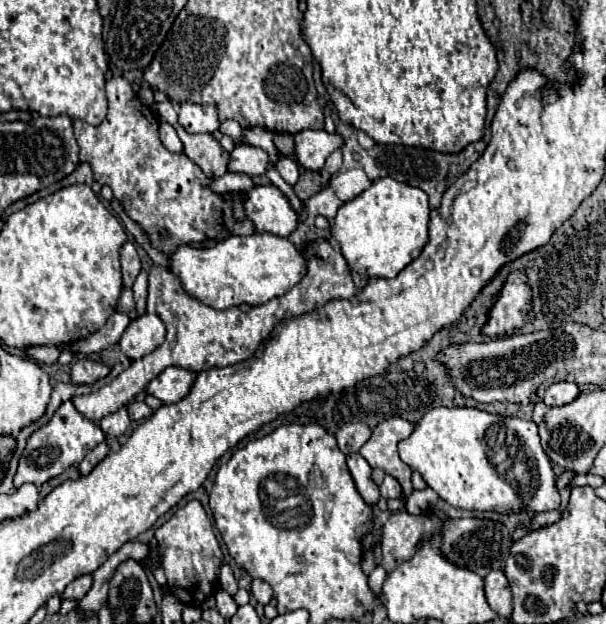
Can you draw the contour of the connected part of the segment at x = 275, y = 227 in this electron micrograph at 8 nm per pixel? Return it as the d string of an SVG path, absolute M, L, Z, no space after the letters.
M256 185L250 189L244 199L244 209L258 233L288 237L300 223L300 217L286 195L274 185Z

